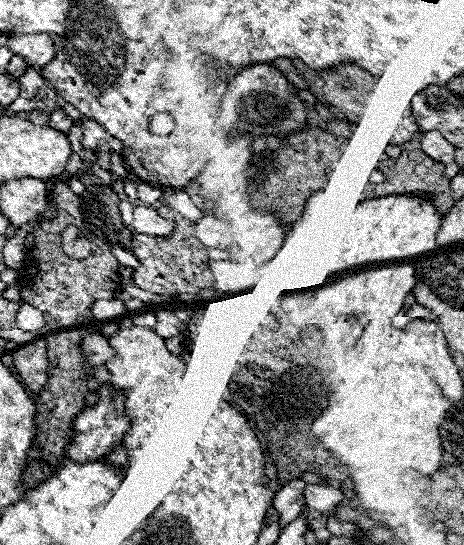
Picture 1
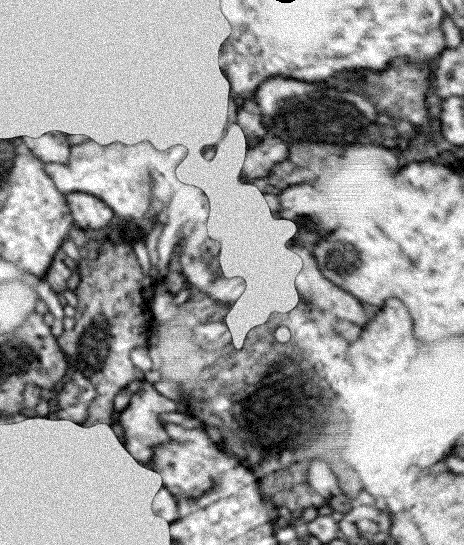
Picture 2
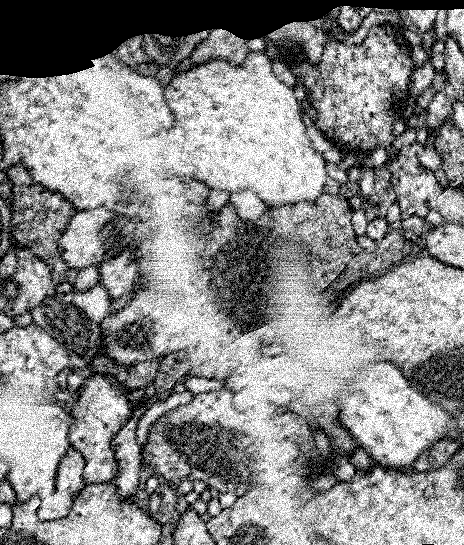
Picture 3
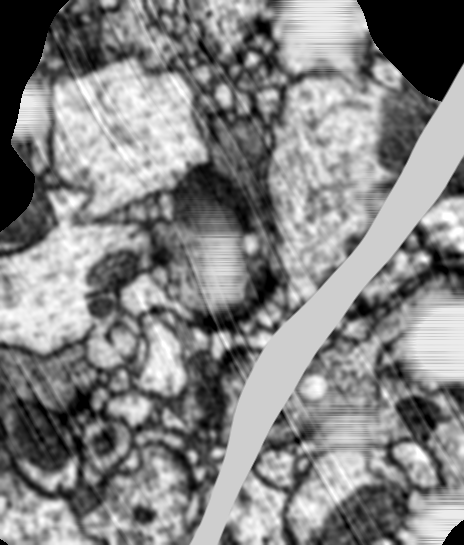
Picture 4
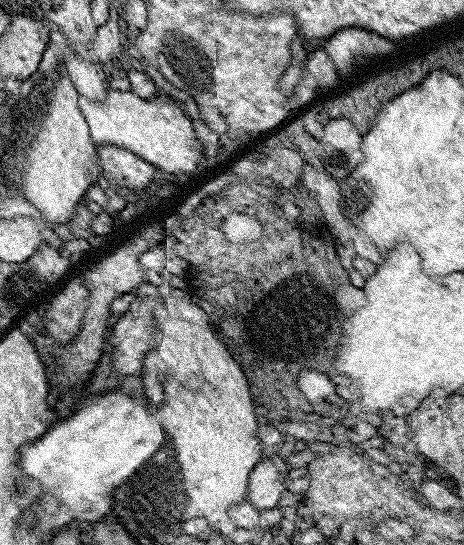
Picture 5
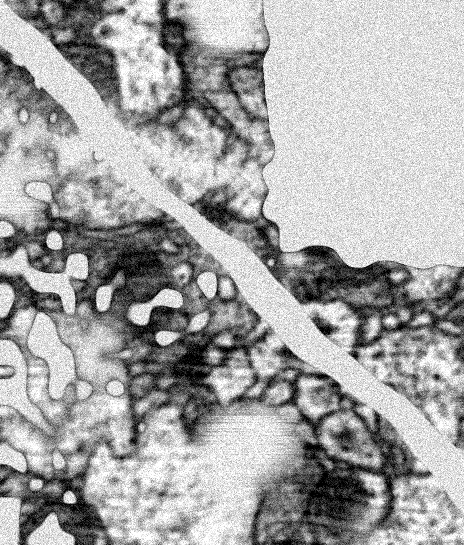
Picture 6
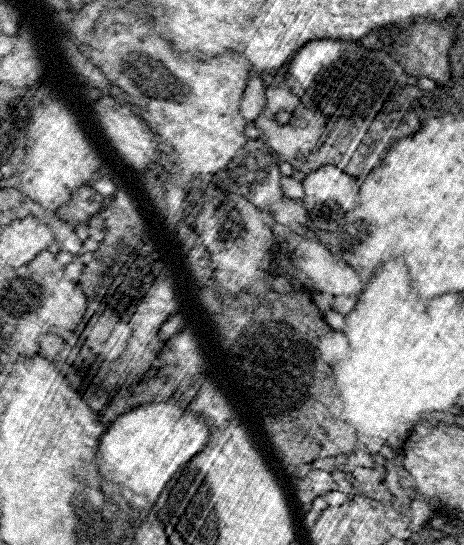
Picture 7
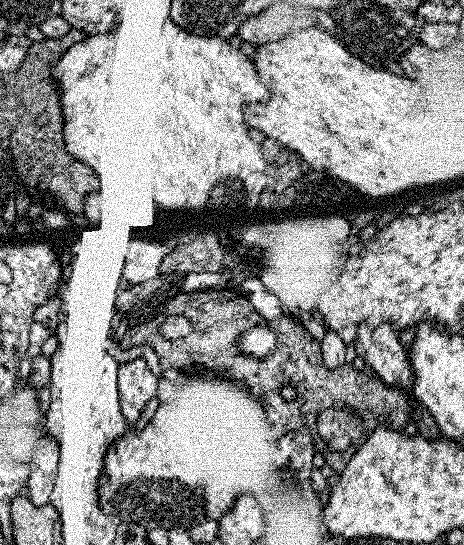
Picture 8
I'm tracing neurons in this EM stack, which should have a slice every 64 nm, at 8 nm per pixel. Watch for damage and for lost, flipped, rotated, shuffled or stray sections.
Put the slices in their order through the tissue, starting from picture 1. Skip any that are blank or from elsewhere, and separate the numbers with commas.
1, 8, 4, 6, 5, 2, 7, 3

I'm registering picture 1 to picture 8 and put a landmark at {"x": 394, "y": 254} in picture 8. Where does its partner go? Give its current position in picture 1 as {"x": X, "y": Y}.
{"x": 227, "y": 440}

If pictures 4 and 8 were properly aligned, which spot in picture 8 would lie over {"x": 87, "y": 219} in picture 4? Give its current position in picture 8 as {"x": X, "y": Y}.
{"x": 239, "y": 109}

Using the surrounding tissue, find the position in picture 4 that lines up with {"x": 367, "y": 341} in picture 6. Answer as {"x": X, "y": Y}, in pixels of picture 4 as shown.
{"x": 175, "y": 436}

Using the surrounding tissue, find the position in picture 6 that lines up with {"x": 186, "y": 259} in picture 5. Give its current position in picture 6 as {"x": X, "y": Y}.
{"x": 235, "y": 215}

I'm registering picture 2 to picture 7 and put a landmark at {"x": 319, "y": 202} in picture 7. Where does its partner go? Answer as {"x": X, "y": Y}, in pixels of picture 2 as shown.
{"x": 301, "y": 216}

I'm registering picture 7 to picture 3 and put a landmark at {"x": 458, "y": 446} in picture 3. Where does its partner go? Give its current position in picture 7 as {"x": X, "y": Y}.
{"x": 123, "y": 510}

